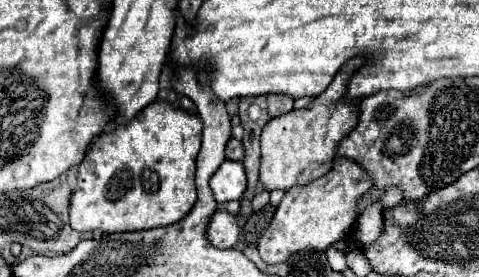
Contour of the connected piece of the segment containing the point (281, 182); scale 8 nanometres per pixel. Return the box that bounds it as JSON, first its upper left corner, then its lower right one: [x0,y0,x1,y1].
[260,68,356,192]

